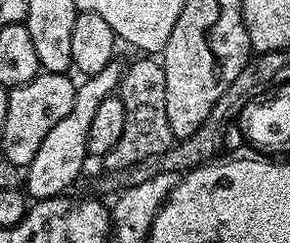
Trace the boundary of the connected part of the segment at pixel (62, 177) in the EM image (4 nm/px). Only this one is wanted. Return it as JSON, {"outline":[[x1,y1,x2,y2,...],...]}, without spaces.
{"outline":[[114,59,107,67,103,67,103,71,99,71,99,75,85,77,83,83,77,85,75,103,71,111,64,119,59,119,55,127,51,127,51,132,43,139,35,159,31,159,31,163,24,170,23,189,33,201,46,201,52,197,62,196,82,176,84,161,89,155,87,131,91,127,91,119,99,103,103,103,103,99,114,96,118,92,122,72,122,62]]}

